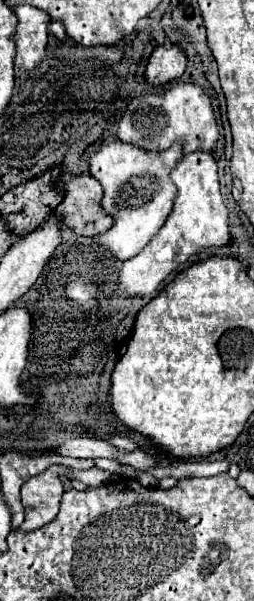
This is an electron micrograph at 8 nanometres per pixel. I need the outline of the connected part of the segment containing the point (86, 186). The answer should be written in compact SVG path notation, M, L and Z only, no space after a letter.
M78 175L66 183L56 181L56 189L64 193L64 199L52 213L74 233L88 237L112 225L112 217L100 209L102 189L94 177Z

